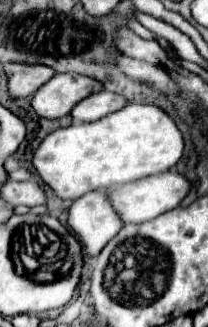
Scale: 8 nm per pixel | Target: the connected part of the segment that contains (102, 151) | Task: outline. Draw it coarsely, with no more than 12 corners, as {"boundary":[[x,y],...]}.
{"boundary":[[130,103],[56,129],[38,175],[62,199],[176,167],[184,137]]}

